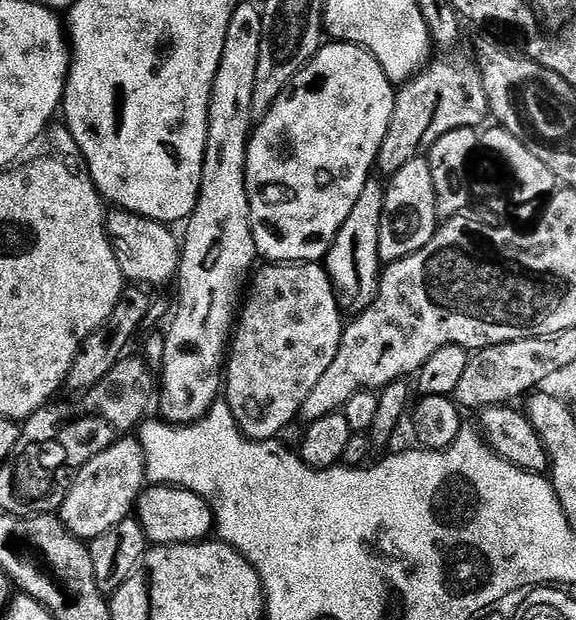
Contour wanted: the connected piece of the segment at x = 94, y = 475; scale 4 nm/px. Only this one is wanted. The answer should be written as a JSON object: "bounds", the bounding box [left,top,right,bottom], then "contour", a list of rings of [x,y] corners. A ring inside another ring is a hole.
{"bounds":[57,436,144,538],"contour":[[[124,436],[105,452],[87,459],[76,470],[79,471],[71,487],[66,487],[63,505],[59,507],[57,517],[74,538],[99,538],[128,518],[144,489],[143,449],[136,437]]]}

